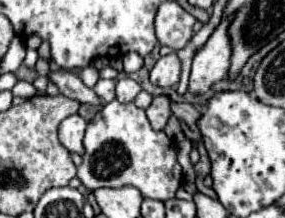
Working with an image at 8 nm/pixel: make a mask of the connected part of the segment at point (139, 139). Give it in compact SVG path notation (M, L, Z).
M112 100L88 122L78 180L90 192L98 188L134 186L144 198L166 202L174 198L176 190L182 186L182 168L172 140L164 134L164 130L152 130L144 110L140 110L134 102L120 104L118 100Z

